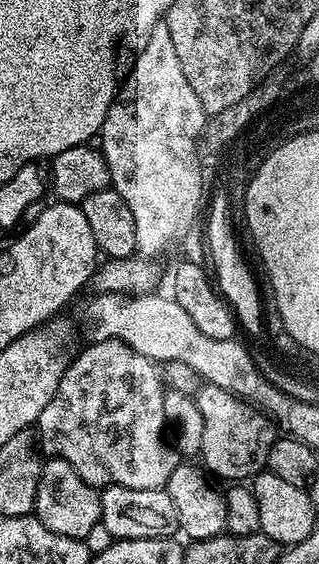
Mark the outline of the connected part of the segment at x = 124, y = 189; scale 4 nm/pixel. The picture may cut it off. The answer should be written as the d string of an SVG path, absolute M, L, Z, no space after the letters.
M160 22L153 26L153 30L142 41L143 49L139 52L139 57L135 60L135 65L131 68L131 73L127 76L127 81L118 85L115 101L109 106L109 114L105 114L103 131L101 133L101 151L105 162L109 166L111 175L111 187L121 198L125 198L125 203L129 205L129 210L133 213L133 226L137 226L137 249L144 257L159 258L166 257L167 251L172 241L178 240L182 236L184 229L191 223L191 217L195 215L196 201L199 197L199 182L196 175L195 165L195 136L202 127L208 127L209 117L207 111L201 106L201 98L197 98L197 93L193 91L193 86L189 86L189 78L185 78L185 70L181 67L181 62L177 58L177 50L173 47L173 38L169 38L169 30L166 23Z

